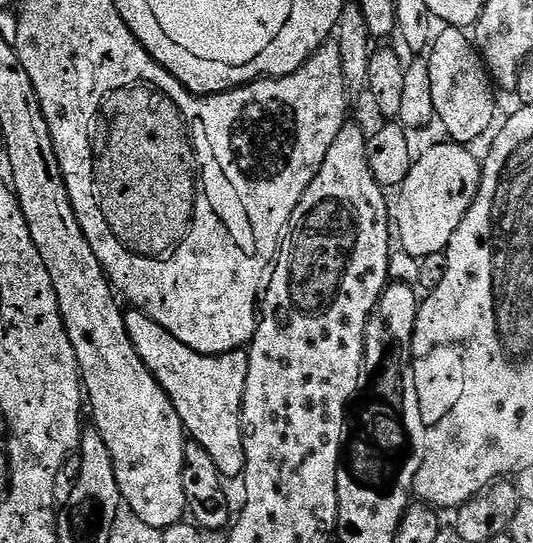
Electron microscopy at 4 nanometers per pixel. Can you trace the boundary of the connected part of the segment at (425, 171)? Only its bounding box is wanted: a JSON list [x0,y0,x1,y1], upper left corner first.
[395,142,482,260]

